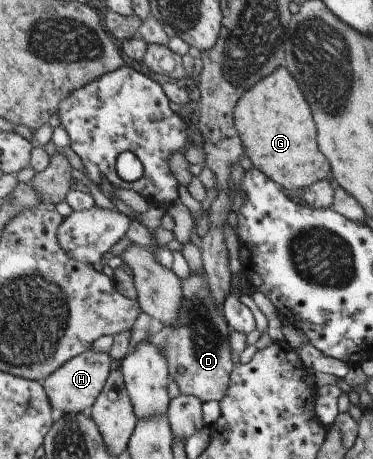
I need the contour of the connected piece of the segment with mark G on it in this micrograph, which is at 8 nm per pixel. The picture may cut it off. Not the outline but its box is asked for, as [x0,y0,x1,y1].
[234,65,329,191]

